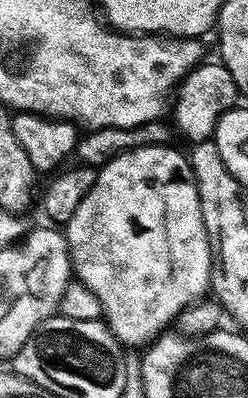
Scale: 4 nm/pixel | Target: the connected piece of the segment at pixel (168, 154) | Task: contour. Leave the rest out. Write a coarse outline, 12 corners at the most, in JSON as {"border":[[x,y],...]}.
{"border":[[102,164],[63,228],[125,346],[211,288],[193,168]]}

